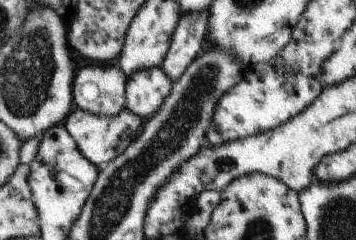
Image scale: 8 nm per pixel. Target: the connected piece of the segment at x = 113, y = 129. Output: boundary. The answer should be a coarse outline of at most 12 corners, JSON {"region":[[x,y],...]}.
{"region":[[74,108],[64,127],[101,168],[132,145],[145,120],[126,108],[113,118]]}

